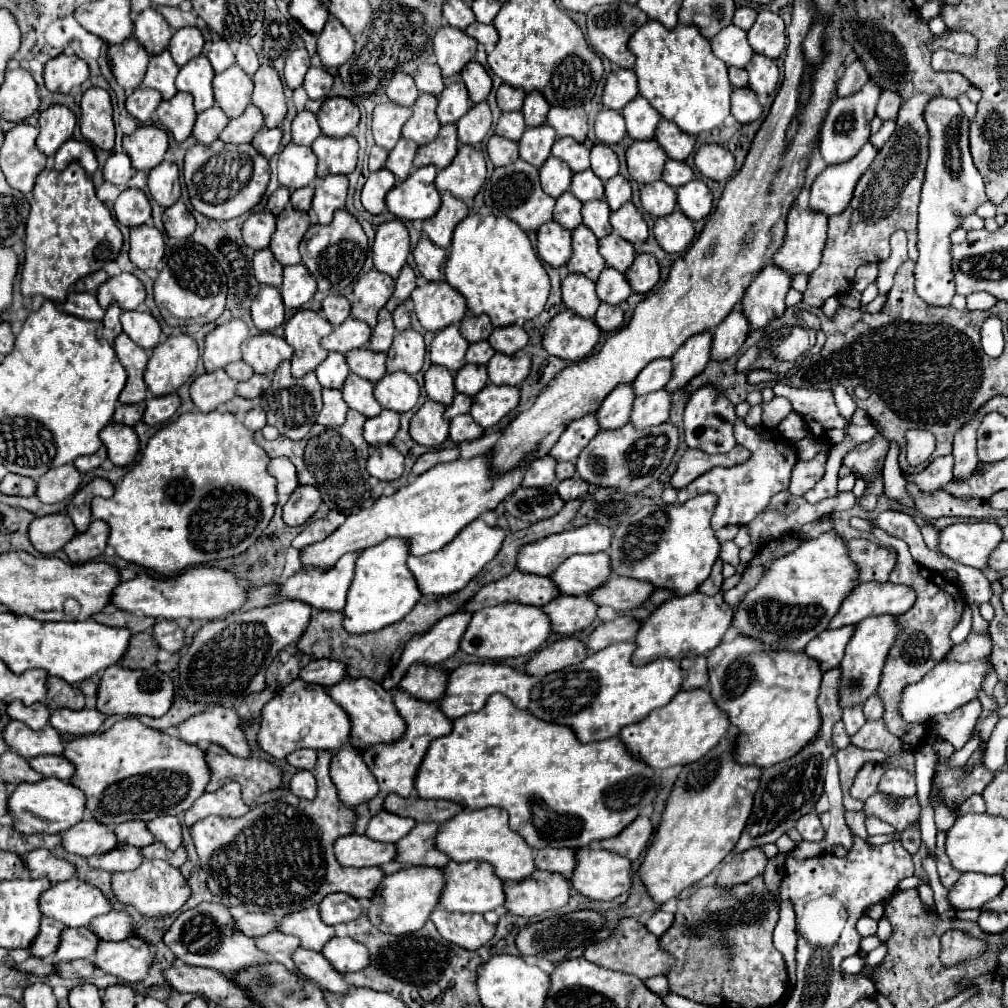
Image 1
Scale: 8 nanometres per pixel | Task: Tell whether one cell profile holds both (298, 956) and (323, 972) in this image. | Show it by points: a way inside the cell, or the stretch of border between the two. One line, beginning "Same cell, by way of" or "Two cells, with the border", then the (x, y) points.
Same cell, by way of (311, 964)

